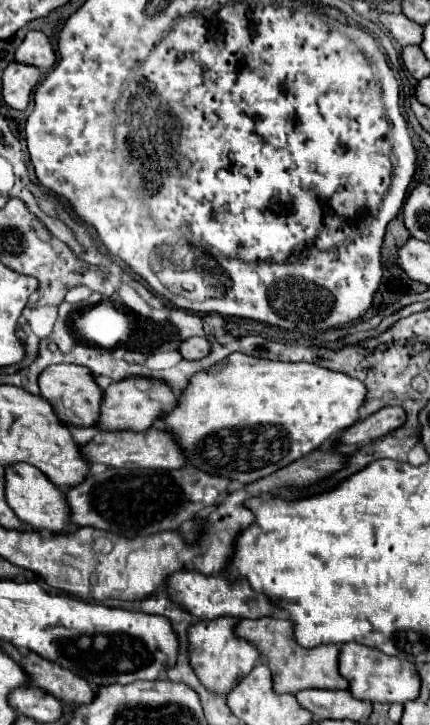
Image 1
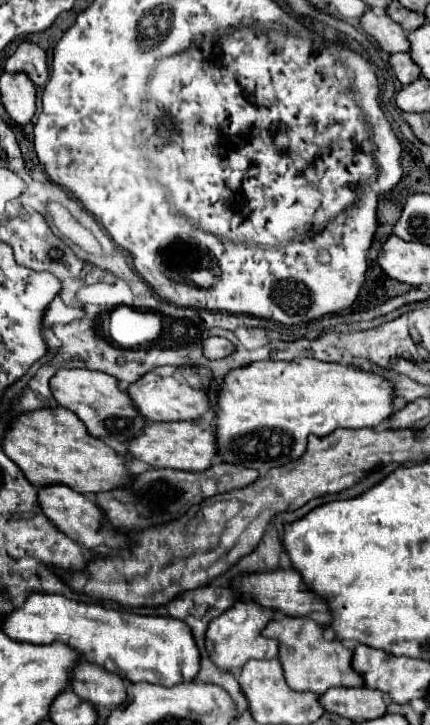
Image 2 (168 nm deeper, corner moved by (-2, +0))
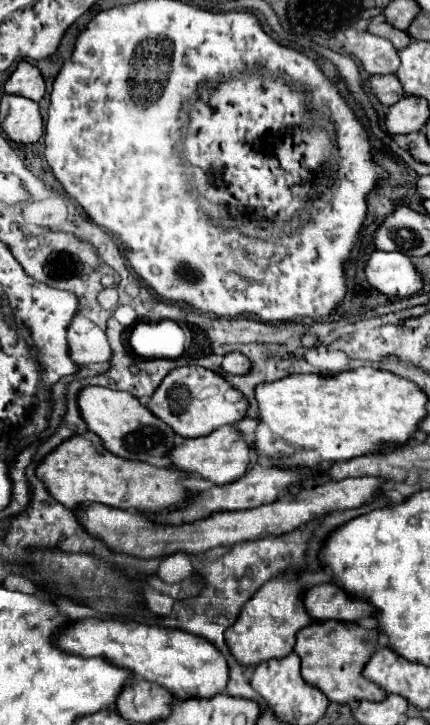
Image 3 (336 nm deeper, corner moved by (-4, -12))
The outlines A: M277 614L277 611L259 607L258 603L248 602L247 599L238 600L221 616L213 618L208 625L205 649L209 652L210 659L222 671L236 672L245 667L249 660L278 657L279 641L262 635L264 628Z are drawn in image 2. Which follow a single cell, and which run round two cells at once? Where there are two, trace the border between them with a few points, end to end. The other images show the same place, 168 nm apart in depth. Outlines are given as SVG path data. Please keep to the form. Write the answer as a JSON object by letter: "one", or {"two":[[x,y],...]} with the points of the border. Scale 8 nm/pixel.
{"A":"one"}

